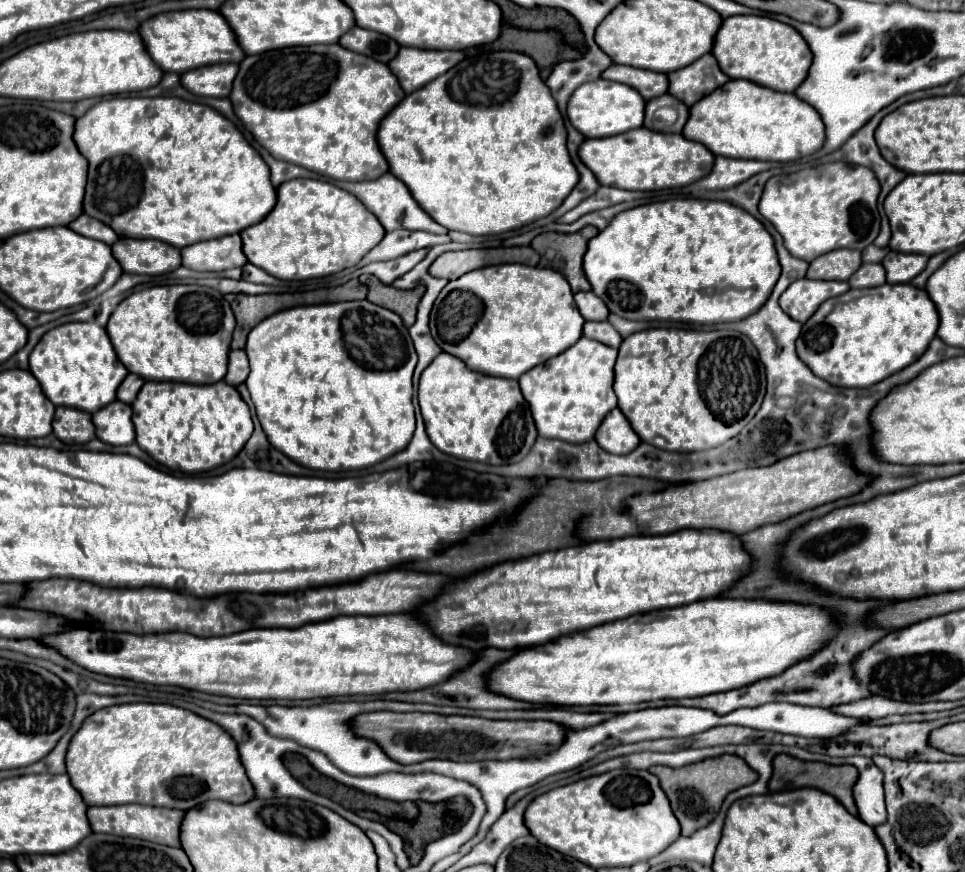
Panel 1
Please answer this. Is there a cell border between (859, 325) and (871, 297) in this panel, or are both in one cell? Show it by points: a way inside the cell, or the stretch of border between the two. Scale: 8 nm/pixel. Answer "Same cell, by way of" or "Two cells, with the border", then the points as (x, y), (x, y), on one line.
Same cell, by way of (864, 311)

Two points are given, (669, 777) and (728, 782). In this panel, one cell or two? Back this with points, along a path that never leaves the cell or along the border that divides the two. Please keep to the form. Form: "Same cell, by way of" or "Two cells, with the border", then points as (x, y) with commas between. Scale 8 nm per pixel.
Same cell, by way of (699, 785)

